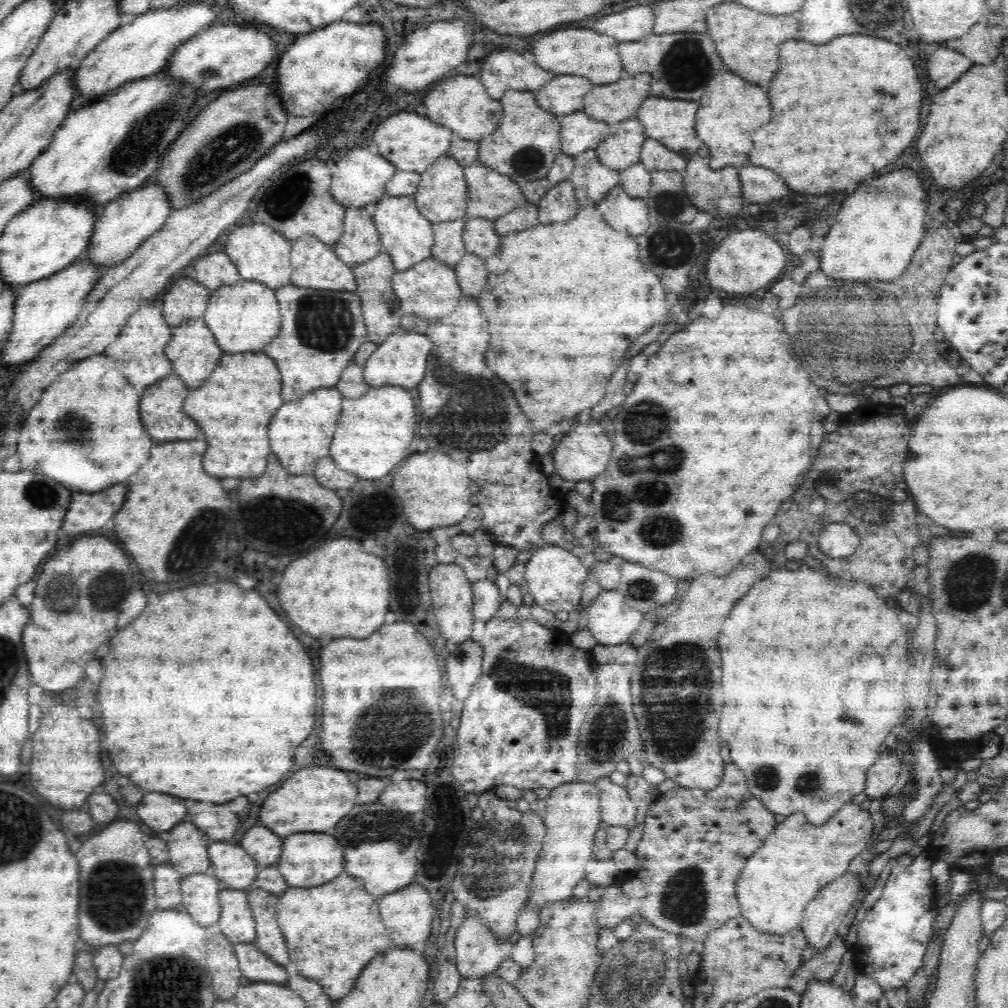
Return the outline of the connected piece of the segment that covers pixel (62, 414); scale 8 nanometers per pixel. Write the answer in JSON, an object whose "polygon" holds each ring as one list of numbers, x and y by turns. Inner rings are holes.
{"polygon":[[100,356,100,362,92,362,90,358,76,361,74,365,61,370,52,385,42,393,40,402,30,410,28,419,24,420,20,430,20,440,16,452,20,460,20,470,40,473,58,480,62,486,76,492,98,492,108,488,110,484,118,484,126,478,130,478,134,472,140,470,142,464,146,464,152,448,152,438,144,432,144,426,140,422,140,396,118,396,116,392,116,380,112,378,112,372,108,374,108,358],[86,390,98,390,98,394,86,394]]}

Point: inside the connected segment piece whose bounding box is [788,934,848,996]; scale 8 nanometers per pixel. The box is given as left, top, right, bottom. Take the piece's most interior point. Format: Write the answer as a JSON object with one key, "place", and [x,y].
{"place":[822,967]}

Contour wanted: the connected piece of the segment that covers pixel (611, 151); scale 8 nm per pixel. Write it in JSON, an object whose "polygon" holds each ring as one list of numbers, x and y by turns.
{"polygon":[[634,117,610,127,610,134,594,149,599,162,617,171,641,163,640,152,647,136,640,120]]}

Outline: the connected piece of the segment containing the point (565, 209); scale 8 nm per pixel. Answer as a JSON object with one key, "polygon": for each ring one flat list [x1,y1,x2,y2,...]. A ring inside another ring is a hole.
{"polygon":[[570,179,563,180,553,187,540,199,538,206,538,222,566,222,580,207,574,194,574,185]]}

